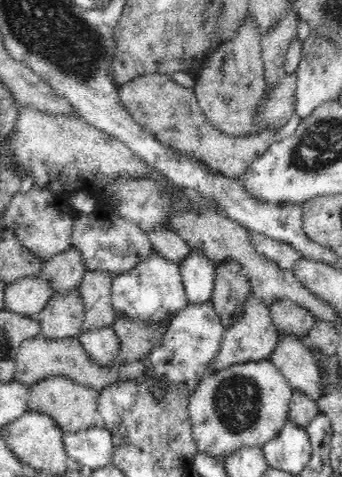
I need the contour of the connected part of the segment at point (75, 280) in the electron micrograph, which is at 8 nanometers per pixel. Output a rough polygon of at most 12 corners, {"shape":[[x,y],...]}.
{"shape":[[74,247],[46,261],[40,277],[56,293],[78,291],[86,272]]}

